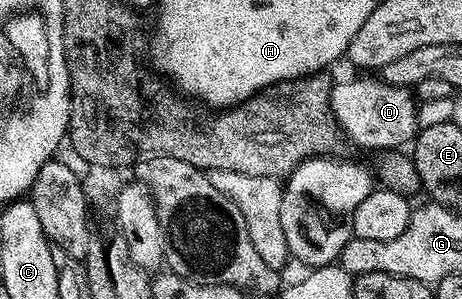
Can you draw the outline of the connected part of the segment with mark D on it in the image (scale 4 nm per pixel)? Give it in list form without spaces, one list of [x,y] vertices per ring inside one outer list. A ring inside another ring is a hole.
[[[378,77],[337,82],[333,84],[331,91],[331,109],[343,136],[360,147],[378,149],[377,151],[401,148],[402,144],[409,144],[415,138],[420,123],[416,117],[416,105],[418,106],[417,100],[409,88],[394,86]]]

